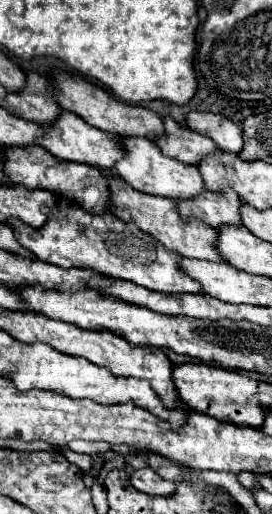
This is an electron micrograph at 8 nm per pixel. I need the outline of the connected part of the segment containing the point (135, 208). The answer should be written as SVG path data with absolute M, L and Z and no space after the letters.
M115 177L115 179L111 179L111 205L113 205L113 213L119 219L133 221L141 231L149 233L159 243L163 243L163 247L167 251L175 251L181 257L189 257L189 259L207 259L207 261L215 261L215 263L225 261L217 249L217 243L215 243L217 231L203 225L197 219L183 221L177 211L177 201L139 193L133 187L129 187L125 181L121 181L121 177Z

